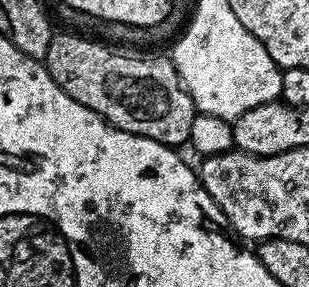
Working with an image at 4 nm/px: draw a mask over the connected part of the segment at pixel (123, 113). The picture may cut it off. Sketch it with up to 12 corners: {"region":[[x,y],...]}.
{"region":[[54,34],[55,85],[174,149],[199,112],[165,53]]}

